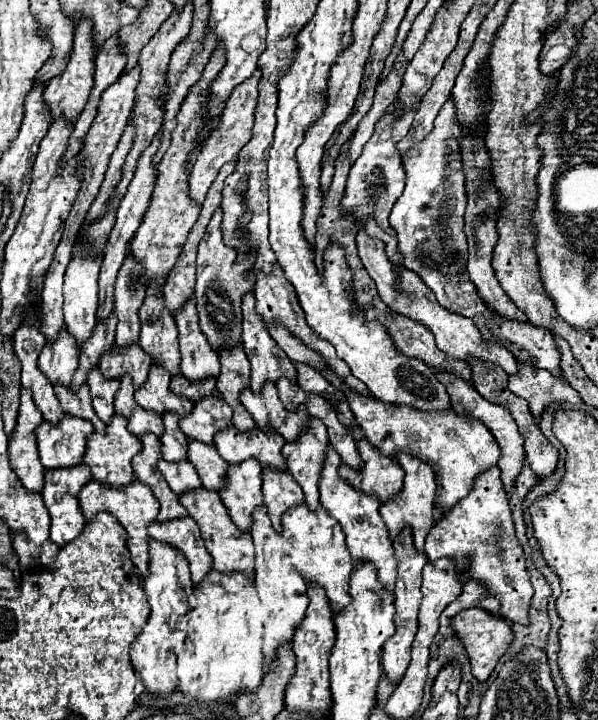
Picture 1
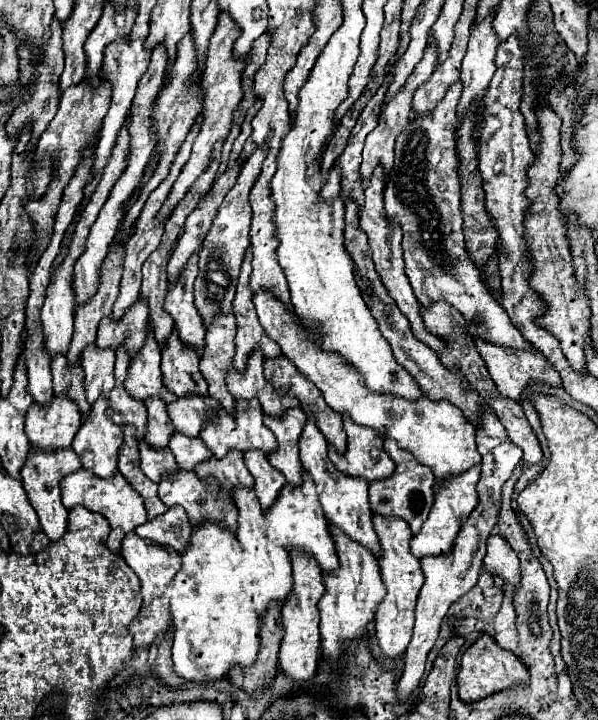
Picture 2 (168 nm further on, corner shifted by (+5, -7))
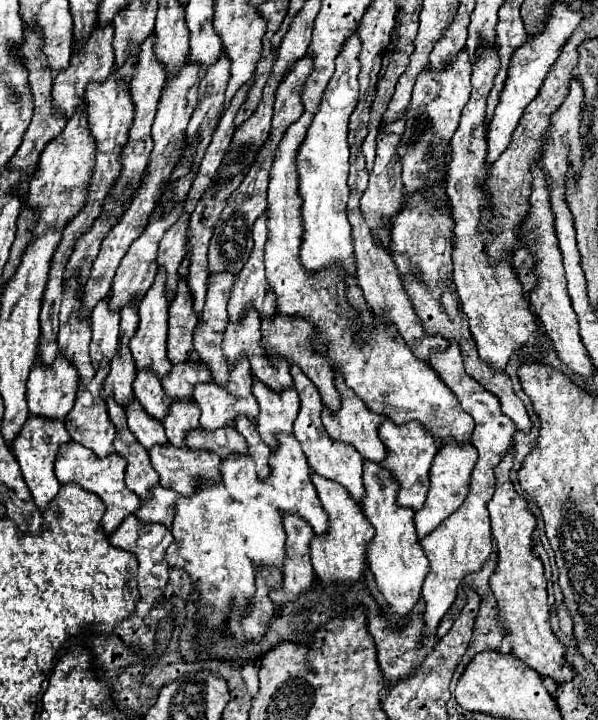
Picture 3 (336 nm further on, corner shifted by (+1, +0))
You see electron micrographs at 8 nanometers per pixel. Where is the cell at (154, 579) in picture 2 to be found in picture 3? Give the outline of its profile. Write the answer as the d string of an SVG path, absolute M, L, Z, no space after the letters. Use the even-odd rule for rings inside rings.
M129 515L121 527L109 535L109 543L125 549L129 553L133 553L139 561L139 573L137 573L137 581L139 581L139 601L135 607L135 615L137 617L145 617L149 615L153 603L165 593L167 581L169 581L169 561L167 561L167 553L171 547L175 547L175 537L171 533L171 528L167 529L165 525L145 525L141 523L135 515Z

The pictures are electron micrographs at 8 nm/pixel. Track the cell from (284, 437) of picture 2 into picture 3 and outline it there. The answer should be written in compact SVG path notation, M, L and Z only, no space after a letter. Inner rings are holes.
M257 379L253 381L253 395L261 409L257 419L257 431L261 439L271 447L271 451L275 451L279 443L277 433L293 433L293 423L301 407L299 395L295 389L271 391Z

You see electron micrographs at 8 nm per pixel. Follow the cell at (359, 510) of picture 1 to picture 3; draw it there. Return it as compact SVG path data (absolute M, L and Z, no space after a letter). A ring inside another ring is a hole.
M291 365L291 373L293 373L293 381L295 381L295 389L301 397L301 411L299 417L295 421L293 427L293 435L297 437L297 441L303 447L303 453L309 459L311 469L321 475L327 477L339 485L343 485L347 489L347 493L355 499L357 505L361 505L361 499L365 497L365 485L363 485L363 459L361 455L357 455L357 451L353 451L353 447L345 445L345 443L333 443L321 423L321 411L323 411L323 403L319 397L317 387L313 387L313 383L309 379L305 379L305 375L301 373L301 369L297 369L295 365Z

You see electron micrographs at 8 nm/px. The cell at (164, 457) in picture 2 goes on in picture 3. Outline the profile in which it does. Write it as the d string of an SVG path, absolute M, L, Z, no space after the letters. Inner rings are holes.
M133 401L133 405L127 407L127 423L137 441L149 451L153 445L167 445L167 435L163 429L163 423L153 419L149 413L143 411L143 407Z

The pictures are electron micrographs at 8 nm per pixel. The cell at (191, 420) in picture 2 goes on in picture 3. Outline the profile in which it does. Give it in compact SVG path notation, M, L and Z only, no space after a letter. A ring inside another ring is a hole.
M179 363L171 369L171 373L165 379L161 379L167 397L171 397L173 401L193 401L193 387L197 383L211 381L213 377L209 375L209 369L203 363Z

